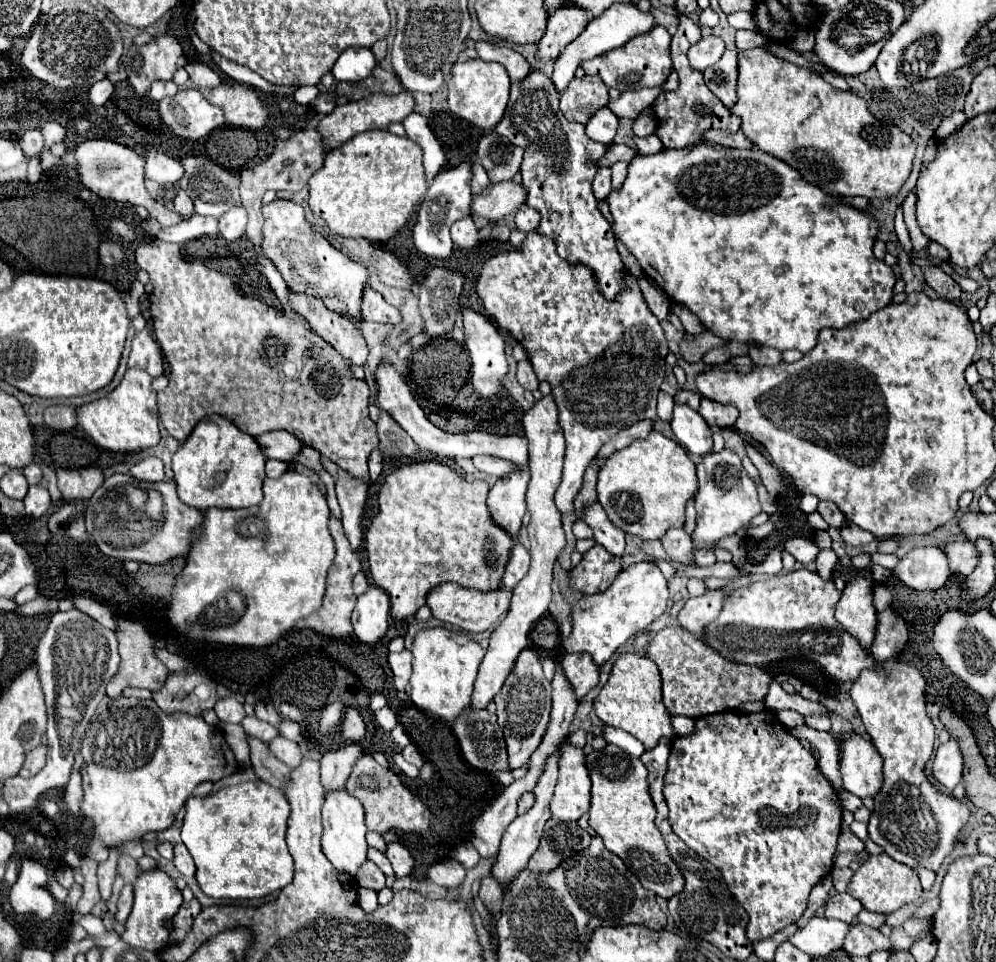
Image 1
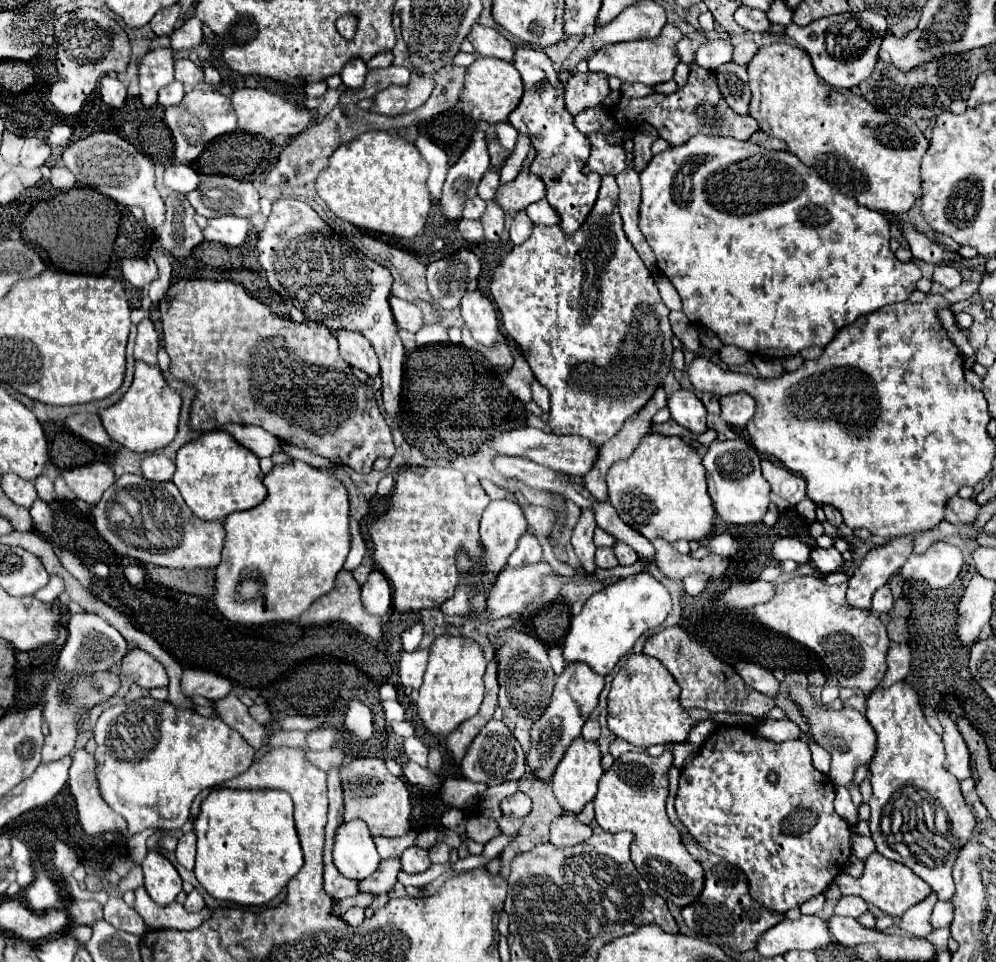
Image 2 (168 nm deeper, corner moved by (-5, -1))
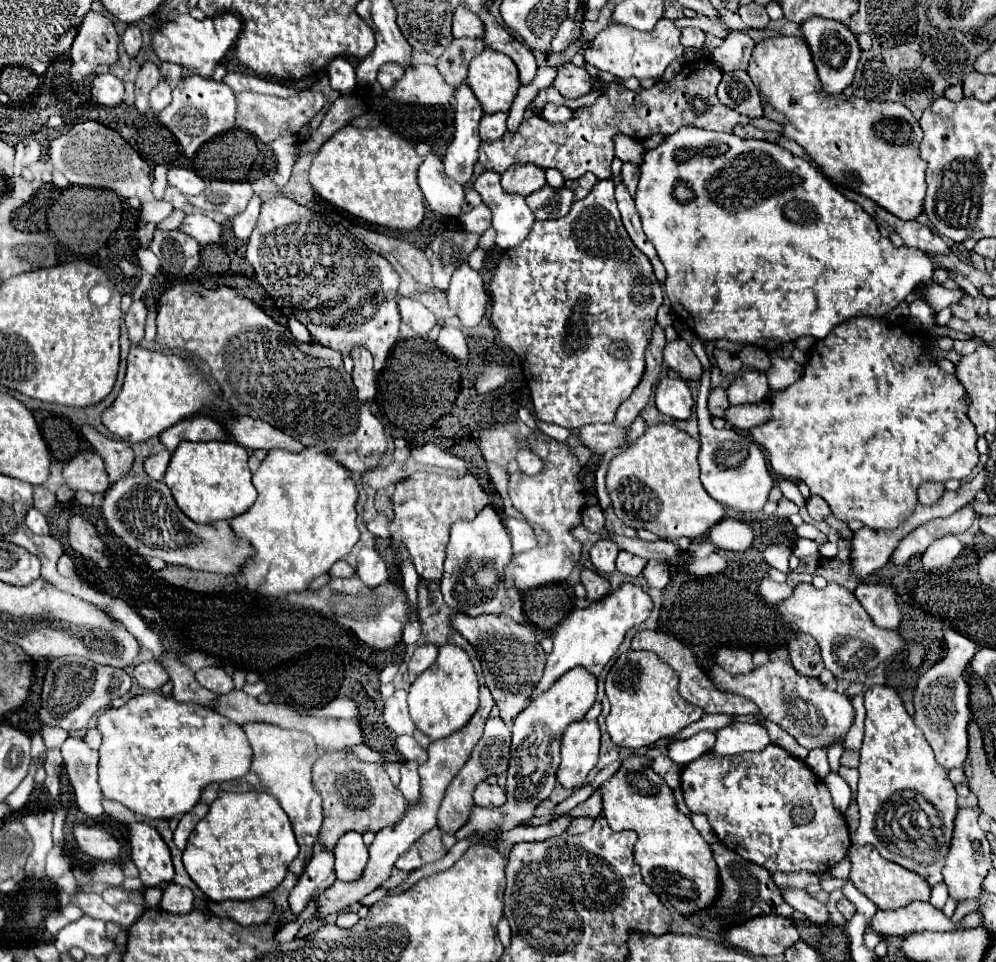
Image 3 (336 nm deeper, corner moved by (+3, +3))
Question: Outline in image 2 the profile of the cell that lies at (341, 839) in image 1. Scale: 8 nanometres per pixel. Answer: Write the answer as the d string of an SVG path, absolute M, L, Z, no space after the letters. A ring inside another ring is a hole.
M352 820L340 826L334 838L334 864L352 880L364 880L378 868L380 856L366 822Z

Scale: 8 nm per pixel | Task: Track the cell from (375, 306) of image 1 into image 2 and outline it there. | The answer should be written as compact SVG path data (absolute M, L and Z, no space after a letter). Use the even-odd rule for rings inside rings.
M390 296L390 306L392 306L398 328L404 328L408 332L418 332L420 326L424 324L422 310L416 304L406 302L402 298L396 298L396 296Z

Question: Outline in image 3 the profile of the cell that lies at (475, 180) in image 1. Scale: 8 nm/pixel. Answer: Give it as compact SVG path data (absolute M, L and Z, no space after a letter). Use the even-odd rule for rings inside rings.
M482 172L474 182L474 190L482 196L484 204L492 208L496 244L502 250L518 246L528 236L534 222L534 214L524 198L506 194L500 186L500 174L496 172Z

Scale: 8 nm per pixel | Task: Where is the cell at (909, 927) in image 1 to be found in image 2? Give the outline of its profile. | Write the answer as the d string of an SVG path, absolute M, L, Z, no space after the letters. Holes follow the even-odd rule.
M938 900L936 906L934 906L934 912L932 912L932 918L930 918L932 926L934 928L944 928L944 926L948 926L952 922L952 918L954 918L954 906L952 906L952 902L950 900L948 902Z

